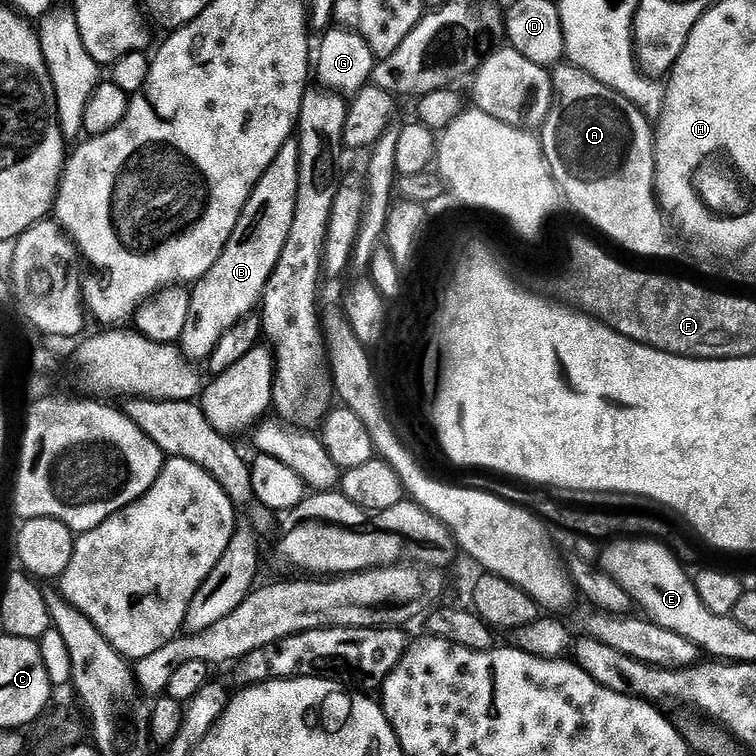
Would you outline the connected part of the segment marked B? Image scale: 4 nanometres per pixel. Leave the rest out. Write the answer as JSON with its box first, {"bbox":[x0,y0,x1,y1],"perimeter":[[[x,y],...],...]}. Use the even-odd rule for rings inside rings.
{"bbox":[182,139,300,361],"perimeter":[[[290,139],[282,146],[248,199],[247,211],[256,212],[252,225],[248,229],[245,227],[228,243],[222,258],[191,289],[192,318],[188,321],[182,341],[182,351],[187,359],[207,361],[220,339],[238,322],[242,322],[242,318],[253,315],[261,307],[268,279],[274,274],[286,240],[290,237],[298,206],[299,184],[300,145],[295,139]]]}

